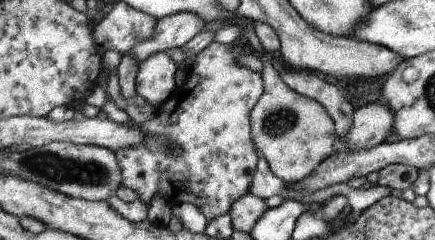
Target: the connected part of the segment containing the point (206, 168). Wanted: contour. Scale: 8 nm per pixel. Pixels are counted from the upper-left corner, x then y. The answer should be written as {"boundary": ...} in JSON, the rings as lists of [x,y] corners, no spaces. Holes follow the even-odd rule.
{"boundary":[[[214,41],[206,46],[195,56],[194,72],[190,73],[188,80],[177,85],[173,95],[157,108],[154,118],[146,122],[136,123],[130,119],[126,111],[120,110],[108,95],[108,100],[100,108],[104,116],[112,122],[134,126],[144,132],[142,144],[114,150],[122,174],[122,186],[134,190],[144,204],[150,204],[154,196],[162,196],[169,205],[190,202],[206,216],[209,223],[222,214],[228,214],[230,204],[248,195],[252,176],[256,172],[256,152],[252,148],[253,136],[250,136],[250,112],[252,108],[256,108],[254,104],[260,102],[266,84],[260,72],[252,72],[244,66],[238,66],[236,56],[240,52],[251,53],[244,44],[223,44]],[[174,144],[180,146],[182,154],[174,154]]]}

